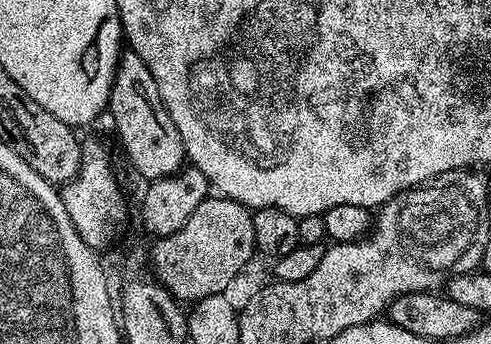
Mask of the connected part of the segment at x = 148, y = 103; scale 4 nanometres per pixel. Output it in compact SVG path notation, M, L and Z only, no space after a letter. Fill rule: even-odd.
M131 50L121 51L106 112L107 115L112 115L112 124L116 127L116 136L120 139L120 144L124 147L124 152L128 155L128 160L132 163L133 170L138 175L145 176L145 181L151 182L161 180L167 176L173 176L174 173L185 167L186 157L182 134L178 134L178 126L174 126L174 118L170 118L166 106L158 94L154 74L150 74L150 69L146 66L146 62L142 62L142 58L138 58L136 52Z

